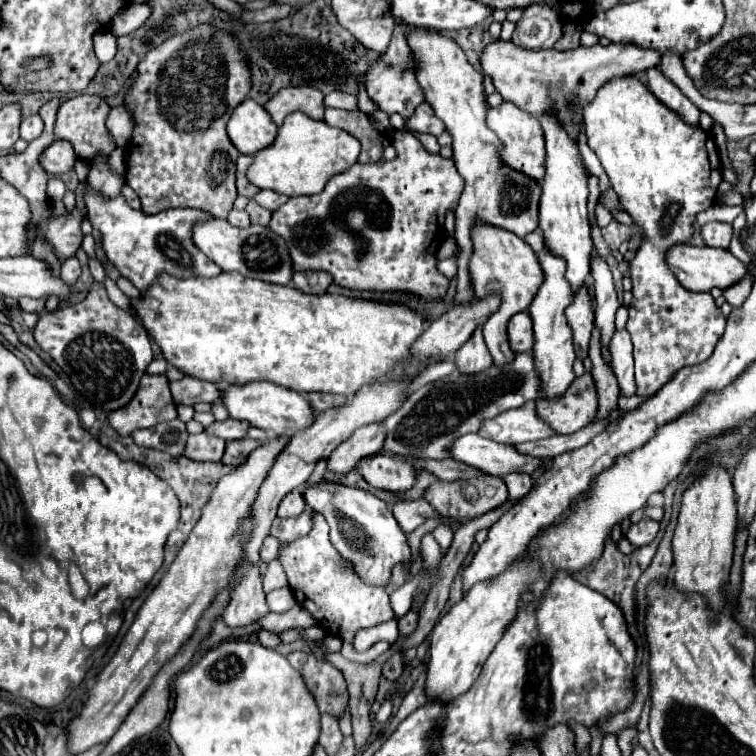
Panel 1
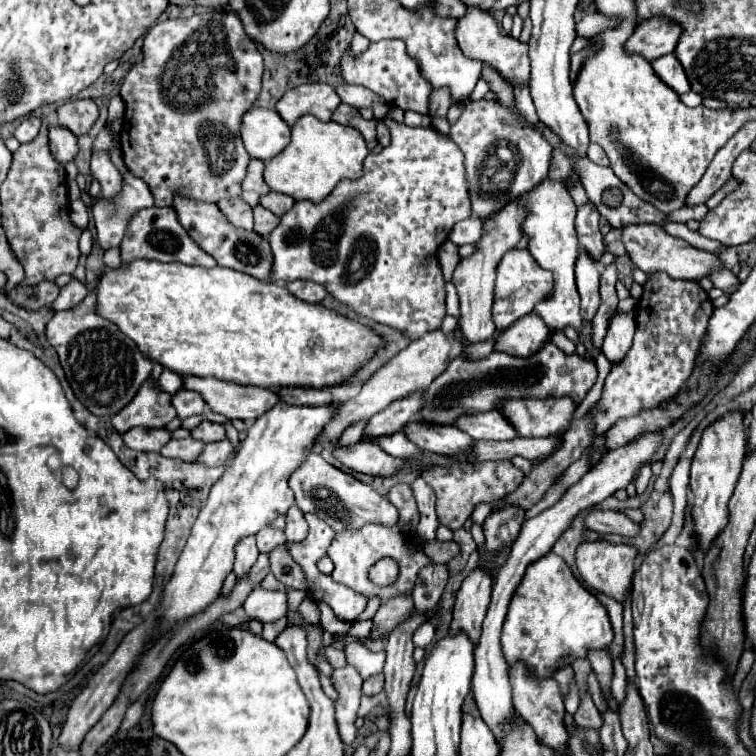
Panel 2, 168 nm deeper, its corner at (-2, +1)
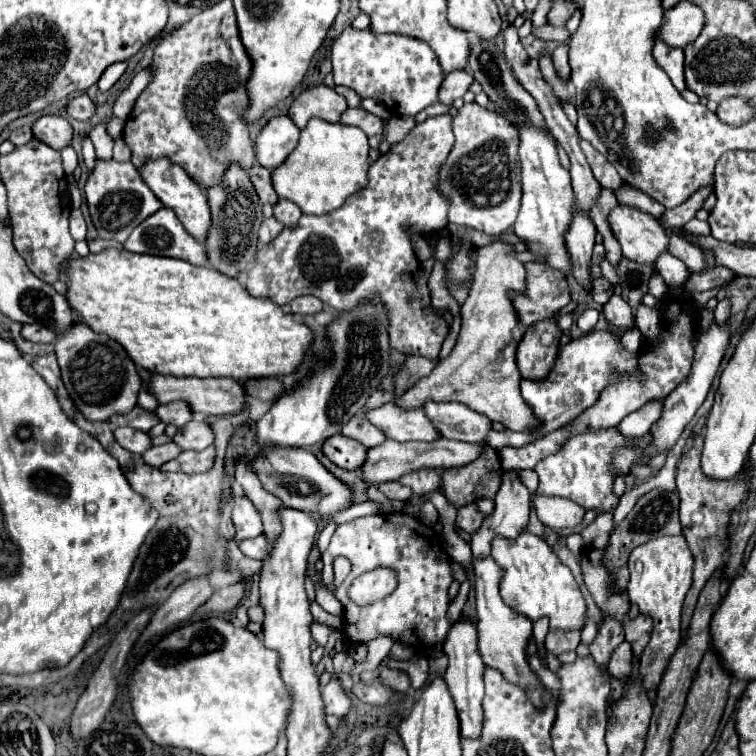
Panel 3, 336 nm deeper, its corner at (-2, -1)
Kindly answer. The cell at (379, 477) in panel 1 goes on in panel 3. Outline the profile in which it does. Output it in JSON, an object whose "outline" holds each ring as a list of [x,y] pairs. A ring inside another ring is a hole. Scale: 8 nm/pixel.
{"outline":[[[335,434],[327,440],[323,440],[321,450],[333,464],[347,468],[347,470],[359,468],[367,456],[367,448],[363,444],[359,444],[357,440],[351,440],[343,434]]]}

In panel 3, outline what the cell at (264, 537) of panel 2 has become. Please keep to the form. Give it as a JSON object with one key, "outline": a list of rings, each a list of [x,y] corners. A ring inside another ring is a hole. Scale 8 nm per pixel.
{"outline":[[[265,534],[255,536],[255,538],[251,538],[251,540],[241,540],[241,542],[237,542],[237,546],[239,546],[239,550],[241,550],[245,556],[249,556],[249,558],[263,560],[263,558],[267,556],[267,538],[265,538]]]}

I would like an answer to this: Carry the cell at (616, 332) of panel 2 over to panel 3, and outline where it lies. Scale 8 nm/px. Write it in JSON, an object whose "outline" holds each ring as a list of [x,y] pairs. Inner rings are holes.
{"outline":[[[613,294],[613,296],[609,298],[609,302],[603,306],[603,314],[605,314],[607,320],[609,320],[613,326],[617,326],[617,328],[623,328],[623,330],[635,328],[631,308],[629,308],[629,304],[627,304],[619,294]]]}

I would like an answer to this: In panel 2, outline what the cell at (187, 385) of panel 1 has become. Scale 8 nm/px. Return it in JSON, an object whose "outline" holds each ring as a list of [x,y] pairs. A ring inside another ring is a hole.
{"outline":[[[183,388],[173,396],[171,404],[175,406],[177,416],[181,420],[185,420],[187,416],[193,416],[193,414],[201,414],[205,408],[205,402],[203,402],[203,398],[199,398],[199,394],[195,394],[191,390],[183,390]]]}

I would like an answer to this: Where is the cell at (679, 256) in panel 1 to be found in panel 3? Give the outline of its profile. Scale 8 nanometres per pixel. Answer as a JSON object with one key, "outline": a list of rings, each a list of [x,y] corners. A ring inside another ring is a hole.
{"outline":[[[617,204],[609,212],[607,222],[613,236],[621,244],[623,256],[629,260],[655,264],[657,256],[667,248],[667,232],[661,228],[655,216],[647,216],[637,208]]]}

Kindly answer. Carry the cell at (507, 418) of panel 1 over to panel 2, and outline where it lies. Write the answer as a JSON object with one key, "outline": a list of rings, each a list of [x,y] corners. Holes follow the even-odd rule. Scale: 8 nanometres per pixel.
{"outline":[[[499,410],[475,412],[457,418],[457,428],[467,432],[473,440],[513,440],[517,438],[515,426],[507,422],[505,414]]]}

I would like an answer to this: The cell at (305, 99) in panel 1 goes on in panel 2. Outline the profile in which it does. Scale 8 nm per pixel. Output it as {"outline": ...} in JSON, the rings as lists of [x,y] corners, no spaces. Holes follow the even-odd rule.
{"outline":[[[301,84],[287,90],[277,102],[275,110],[289,126],[293,126],[295,120],[303,114],[313,114],[319,120],[329,122],[339,102],[339,96],[329,84]]]}

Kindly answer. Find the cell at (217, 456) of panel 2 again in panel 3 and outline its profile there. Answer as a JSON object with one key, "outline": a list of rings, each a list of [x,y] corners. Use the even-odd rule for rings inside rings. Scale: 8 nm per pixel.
{"outline":[[[205,448],[201,452],[181,452],[181,456],[169,460],[163,464],[159,470],[167,472],[185,472],[185,474],[195,474],[195,472],[207,472],[213,466],[215,460],[215,448]]]}

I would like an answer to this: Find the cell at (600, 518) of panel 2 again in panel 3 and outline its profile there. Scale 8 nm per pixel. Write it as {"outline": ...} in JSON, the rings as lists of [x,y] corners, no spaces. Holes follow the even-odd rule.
{"outline":[[[535,494],[533,508],[537,512],[537,518],[553,530],[573,528],[583,520],[583,514],[585,514],[585,510],[579,504],[575,504],[573,500],[563,500],[561,496],[547,498],[547,496]]]}

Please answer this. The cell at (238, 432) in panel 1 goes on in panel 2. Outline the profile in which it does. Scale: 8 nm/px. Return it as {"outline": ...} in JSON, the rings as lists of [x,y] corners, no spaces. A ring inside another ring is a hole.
{"outline":[[[203,420],[195,430],[191,430],[191,436],[195,436],[197,440],[201,440],[205,444],[217,442],[217,440],[223,440],[225,438],[225,426],[223,424],[217,424],[217,422]]]}

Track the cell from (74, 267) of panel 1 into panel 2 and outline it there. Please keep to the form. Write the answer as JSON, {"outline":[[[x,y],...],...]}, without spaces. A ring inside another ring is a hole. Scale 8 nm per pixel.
{"outline":[[[71,278],[71,282],[61,290],[59,298],[53,302],[51,308],[55,310],[65,310],[65,308],[73,308],[77,302],[81,302],[87,294],[85,284],[81,284],[77,278]]]}

